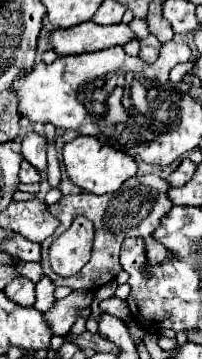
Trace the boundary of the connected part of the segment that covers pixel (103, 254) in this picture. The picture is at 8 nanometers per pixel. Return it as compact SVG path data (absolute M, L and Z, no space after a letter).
M145 174L145 176L133 176L129 178L119 190L115 190L113 194L91 194L91 192L81 192L81 194L73 194L73 196L63 196L57 204L49 206L49 212L61 220L59 228L55 230L55 236L59 236L61 232L65 232L73 218L77 216L85 216L93 222L95 226L95 242L93 242L93 254L91 260L83 266L83 270L77 276L71 278L63 278L57 276L53 272L53 268L49 266L45 272L45 276L49 276L51 280L55 280L57 286L71 286L73 290L97 290L103 284L111 282L117 278L117 274L123 270L121 262L119 262L119 248L121 242L127 236L141 236L141 238L149 238L151 232L155 228L159 228L161 218L173 208L171 200L167 200L167 188L169 184L159 178L157 174Z

